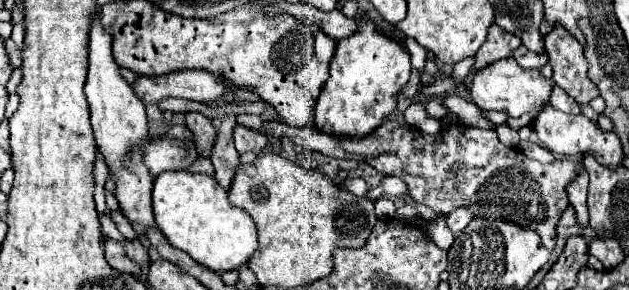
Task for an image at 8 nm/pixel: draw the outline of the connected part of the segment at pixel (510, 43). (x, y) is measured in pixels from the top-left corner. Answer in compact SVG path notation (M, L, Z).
M492 25L488 39L486 39L486 45L482 45L476 53L476 63L470 71L470 75L474 75L478 69L484 69L486 65L490 65L498 59L512 57L514 49L518 49L518 47L520 47L520 39L516 35L500 29L498 25Z

